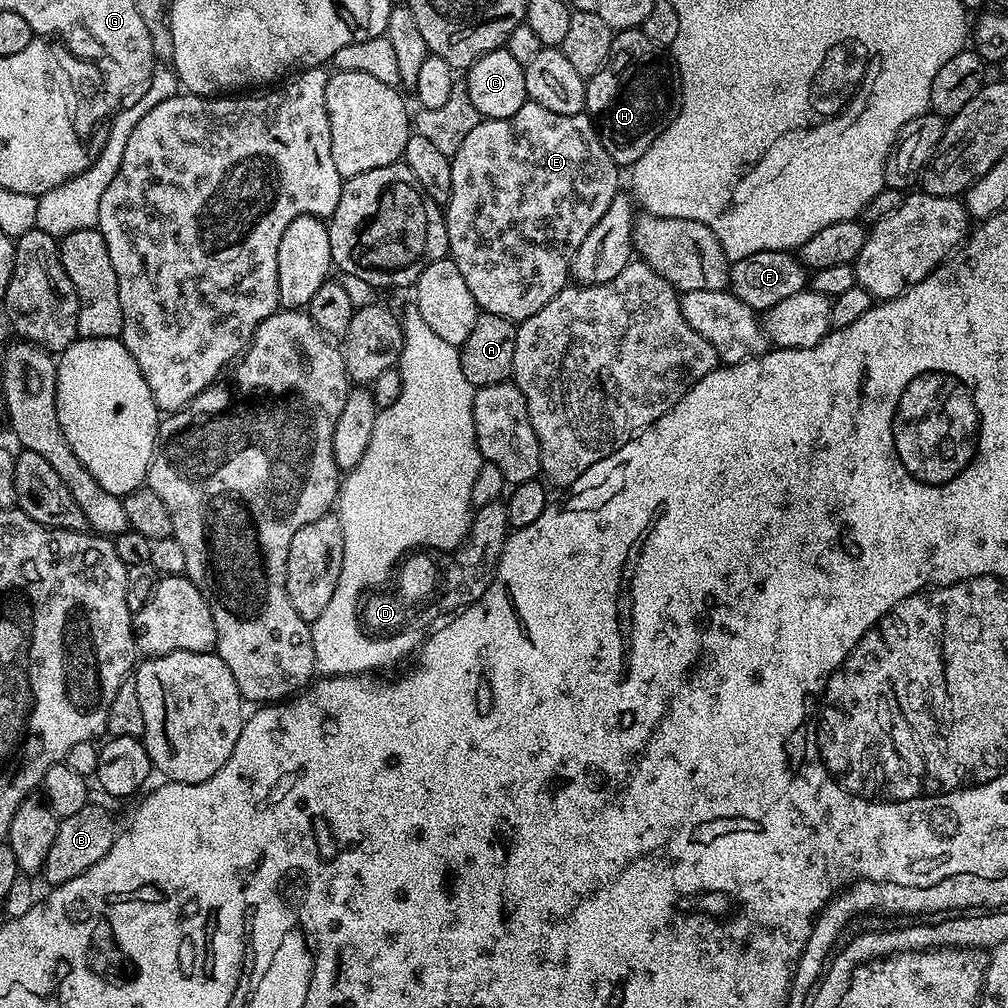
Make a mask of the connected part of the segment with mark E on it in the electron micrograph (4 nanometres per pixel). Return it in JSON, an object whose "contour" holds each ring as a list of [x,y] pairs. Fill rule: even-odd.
{"contour":[[[525,102],[522,110],[518,110],[518,114],[510,114],[510,118],[481,119],[480,124],[474,126],[474,130],[470,130],[470,134],[463,140],[462,146],[458,146],[458,150],[450,159],[452,162],[450,190],[452,192],[443,209],[444,225],[448,231],[448,251],[454,266],[458,266],[459,272],[462,273],[470,294],[474,294],[477,309],[480,312],[498,314],[498,318],[506,318],[513,322],[519,322],[538,314],[538,310],[542,310],[542,306],[546,306],[546,302],[550,302],[550,298],[554,298],[562,289],[569,287],[572,259],[578,246],[582,246],[586,234],[590,234],[590,230],[594,230],[598,218],[602,218],[602,214],[606,214],[610,202],[618,195],[619,188],[616,187],[620,184],[621,169],[610,158],[610,154],[606,154],[592,117],[584,112],[554,114],[554,110],[546,110],[546,106]]]}

